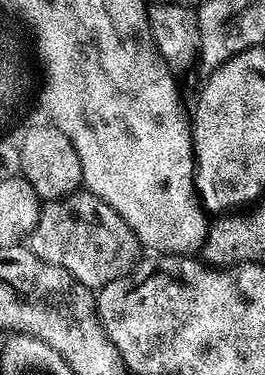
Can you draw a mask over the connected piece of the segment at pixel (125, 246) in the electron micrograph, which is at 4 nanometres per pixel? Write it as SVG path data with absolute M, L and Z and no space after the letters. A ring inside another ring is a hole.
M87 191L44 201L38 223L28 236L26 245L34 255L38 255L38 259L54 263L54 267L62 267L62 271L70 271L78 283L93 291L106 287L106 283L114 283L114 279L122 279L142 260L140 240L134 231L130 231L126 219L122 219L110 203L102 203L98 195Z

